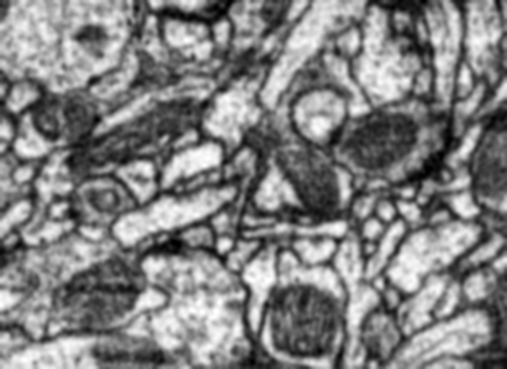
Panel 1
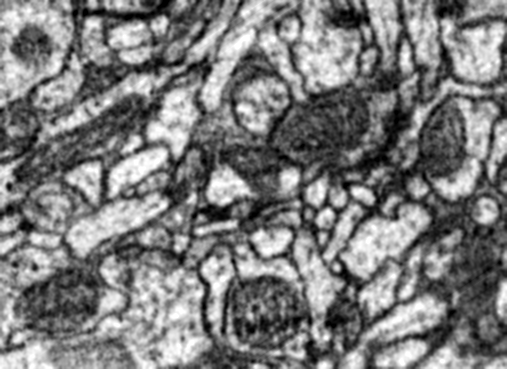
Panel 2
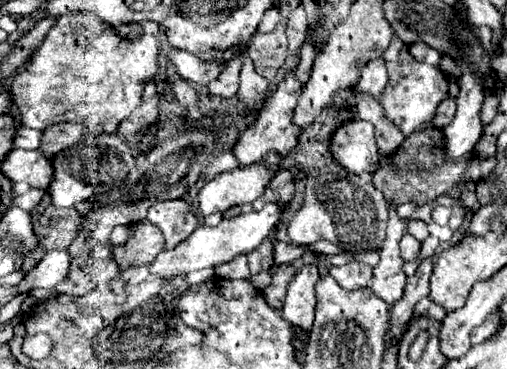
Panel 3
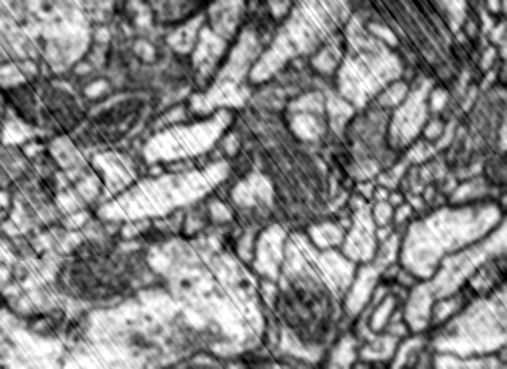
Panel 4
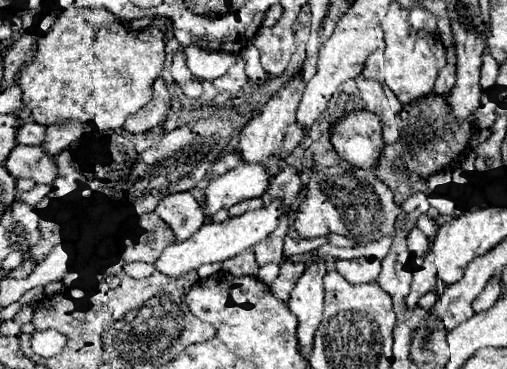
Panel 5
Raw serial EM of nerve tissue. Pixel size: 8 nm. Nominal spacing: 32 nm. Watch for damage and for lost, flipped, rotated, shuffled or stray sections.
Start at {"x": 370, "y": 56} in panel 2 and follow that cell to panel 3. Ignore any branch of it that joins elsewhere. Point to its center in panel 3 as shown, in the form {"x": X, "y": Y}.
{"x": 445, "y": 112}

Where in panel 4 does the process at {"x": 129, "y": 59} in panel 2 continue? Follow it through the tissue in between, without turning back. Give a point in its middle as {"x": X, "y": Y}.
{"x": 183, "y": 40}

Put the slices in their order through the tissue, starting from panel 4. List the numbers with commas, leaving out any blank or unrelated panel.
4, 3, 5, 1, 2

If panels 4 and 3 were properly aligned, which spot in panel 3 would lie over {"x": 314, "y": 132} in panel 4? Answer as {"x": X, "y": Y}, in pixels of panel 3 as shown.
{"x": 367, "y": 162}

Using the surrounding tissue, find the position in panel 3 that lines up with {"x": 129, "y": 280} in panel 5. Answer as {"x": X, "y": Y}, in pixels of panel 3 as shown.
{"x": 121, "y": 285}

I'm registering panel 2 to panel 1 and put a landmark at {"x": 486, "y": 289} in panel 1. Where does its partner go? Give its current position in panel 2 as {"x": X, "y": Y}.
{"x": 445, "y": 266}

